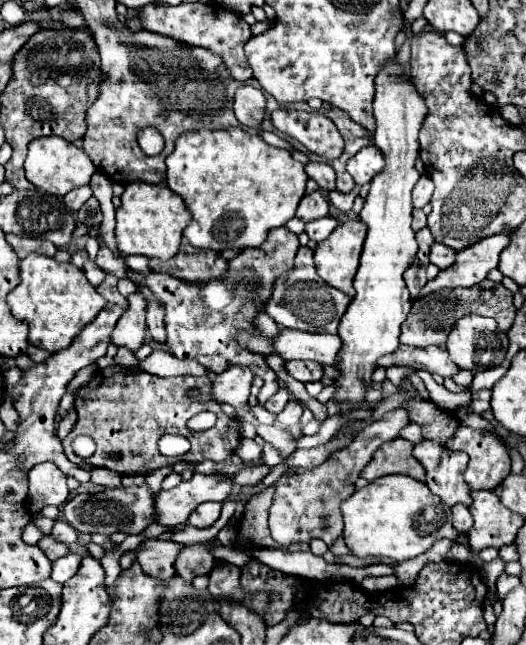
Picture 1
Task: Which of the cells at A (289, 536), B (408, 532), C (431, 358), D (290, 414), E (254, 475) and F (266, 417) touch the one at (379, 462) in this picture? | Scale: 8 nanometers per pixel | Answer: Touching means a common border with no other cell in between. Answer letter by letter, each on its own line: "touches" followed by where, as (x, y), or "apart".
A: touches (375, 451)
B: touches (399, 473)
C: apart
D: apart
E: apart
F: apart

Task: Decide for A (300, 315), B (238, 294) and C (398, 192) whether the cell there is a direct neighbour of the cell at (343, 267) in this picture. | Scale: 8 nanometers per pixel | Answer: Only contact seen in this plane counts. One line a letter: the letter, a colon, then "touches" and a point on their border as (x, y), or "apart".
A: touches (326, 281)
B: apart
C: touches (359, 256)

